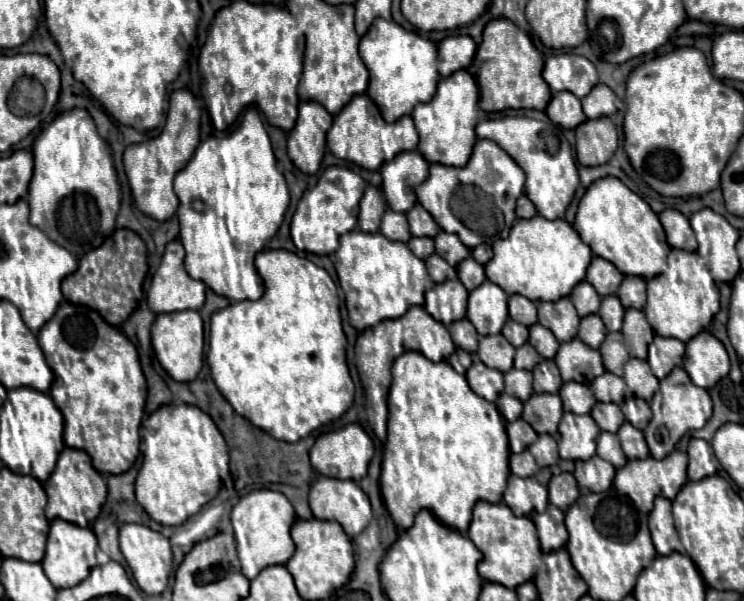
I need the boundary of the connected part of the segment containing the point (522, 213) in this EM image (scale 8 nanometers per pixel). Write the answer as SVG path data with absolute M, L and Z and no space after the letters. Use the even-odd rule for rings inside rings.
M521 196L517 200L517 210L515 212L517 212L517 218L533 218L537 214L535 206L531 204L531 200L527 196Z

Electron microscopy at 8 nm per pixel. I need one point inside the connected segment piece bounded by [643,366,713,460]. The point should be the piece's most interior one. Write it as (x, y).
(677, 407)

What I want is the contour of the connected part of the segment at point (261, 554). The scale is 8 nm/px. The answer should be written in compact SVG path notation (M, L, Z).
M253 490L247 496L243 496L233 512L231 522L235 530L235 542L237 542L237 556L241 562L241 572L253 580L263 568L273 564L285 564L293 552L295 544L291 540L291 524L295 522L295 510L285 494L277 490Z

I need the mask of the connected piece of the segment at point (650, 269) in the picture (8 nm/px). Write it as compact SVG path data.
M605 176L595 180L583 194L575 218L575 230L595 256L611 260L625 276L641 276L645 280L665 272L669 244L663 226L649 204L631 192L619 178Z

